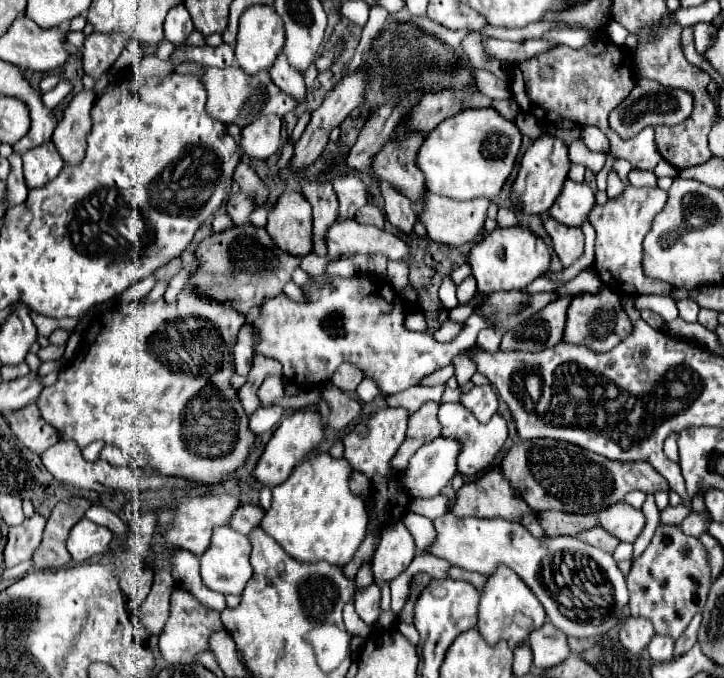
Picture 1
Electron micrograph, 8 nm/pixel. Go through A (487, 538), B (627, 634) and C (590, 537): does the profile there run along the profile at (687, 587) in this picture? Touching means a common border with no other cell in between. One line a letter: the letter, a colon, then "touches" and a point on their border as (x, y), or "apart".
A: touches (627, 590)
B: touches (647, 618)
C: apart

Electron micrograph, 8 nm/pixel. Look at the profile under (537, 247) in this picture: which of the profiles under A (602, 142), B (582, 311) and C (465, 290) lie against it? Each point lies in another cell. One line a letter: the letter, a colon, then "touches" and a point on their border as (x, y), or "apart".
A: apart
B: apart
C: touches (475, 282)

